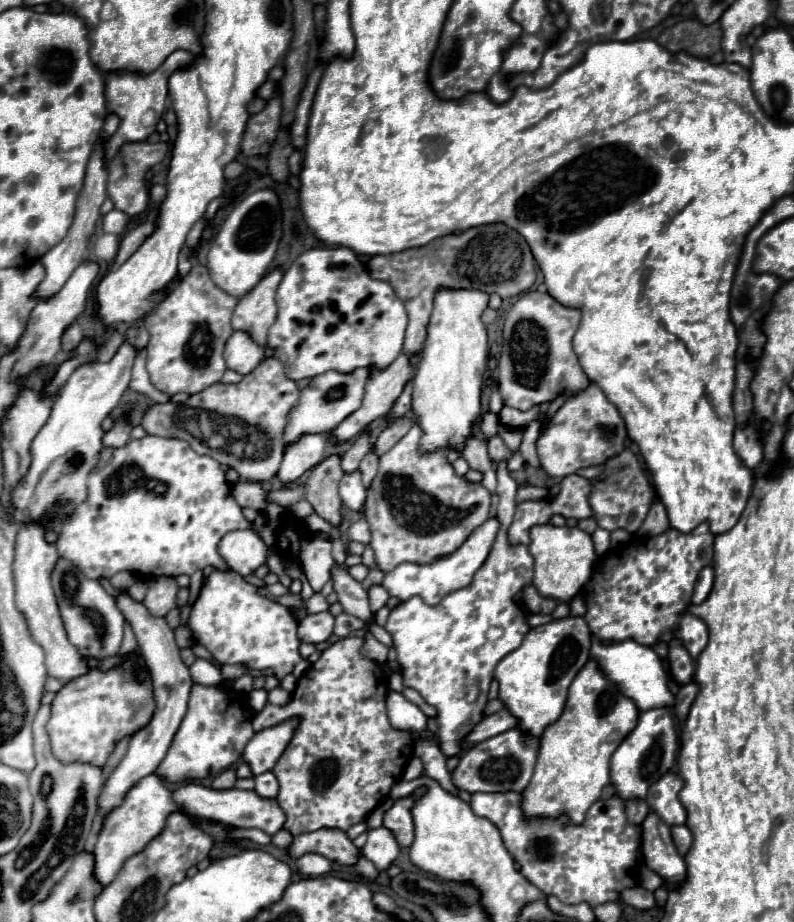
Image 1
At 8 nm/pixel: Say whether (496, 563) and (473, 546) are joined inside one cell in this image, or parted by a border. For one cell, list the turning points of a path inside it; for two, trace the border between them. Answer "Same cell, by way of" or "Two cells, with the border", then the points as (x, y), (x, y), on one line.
Two cells, with the border (472, 580), (475, 572), (487, 560), (487, 556), (491, 552), (491, 546), (495, 542), (495, 536), (497, 536), (499, 531)

